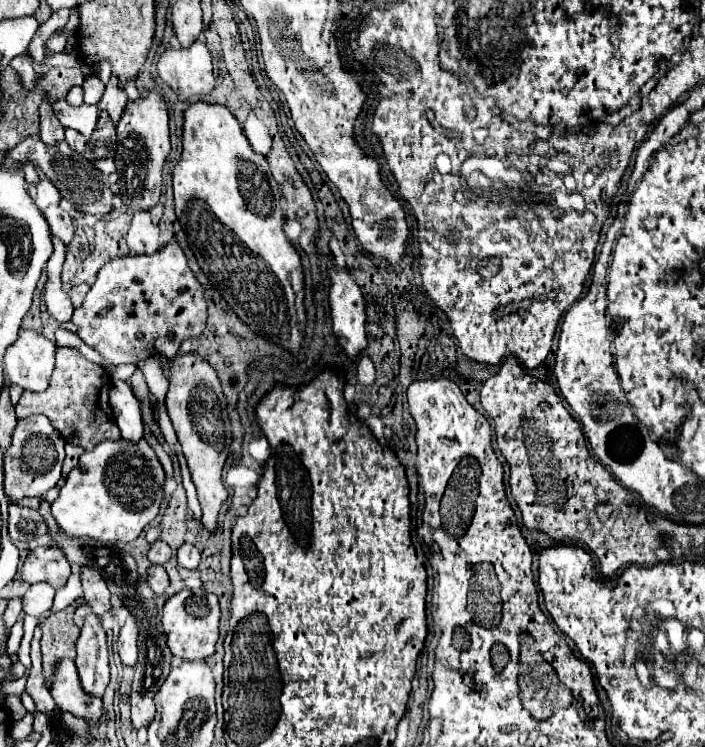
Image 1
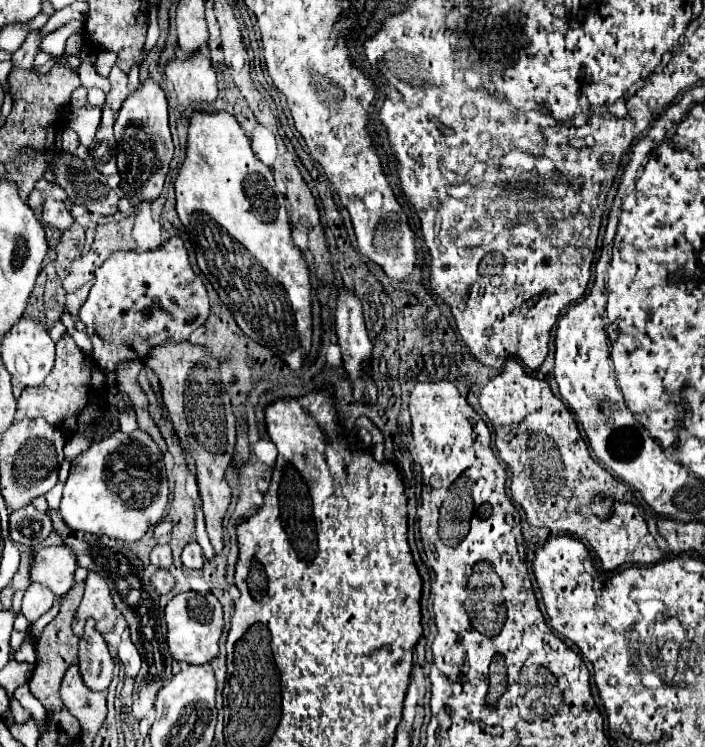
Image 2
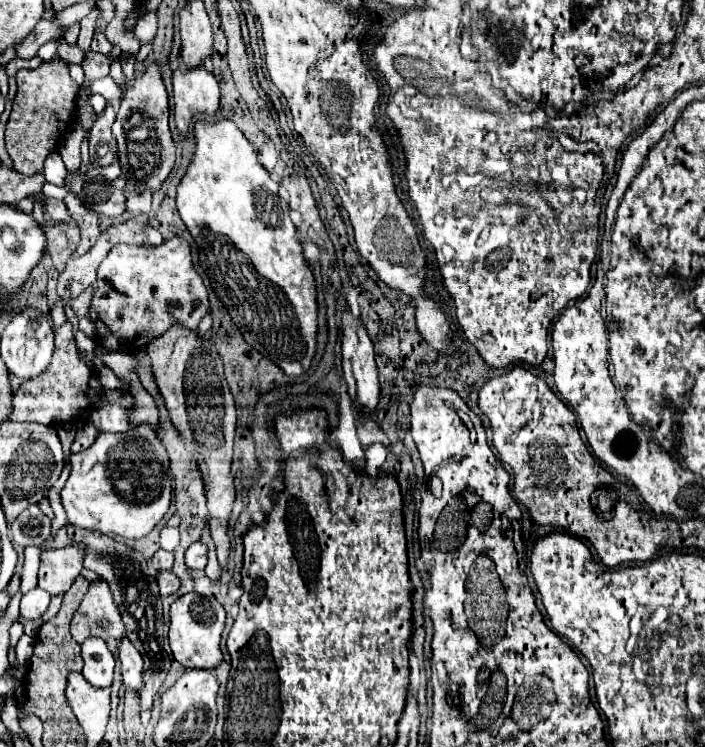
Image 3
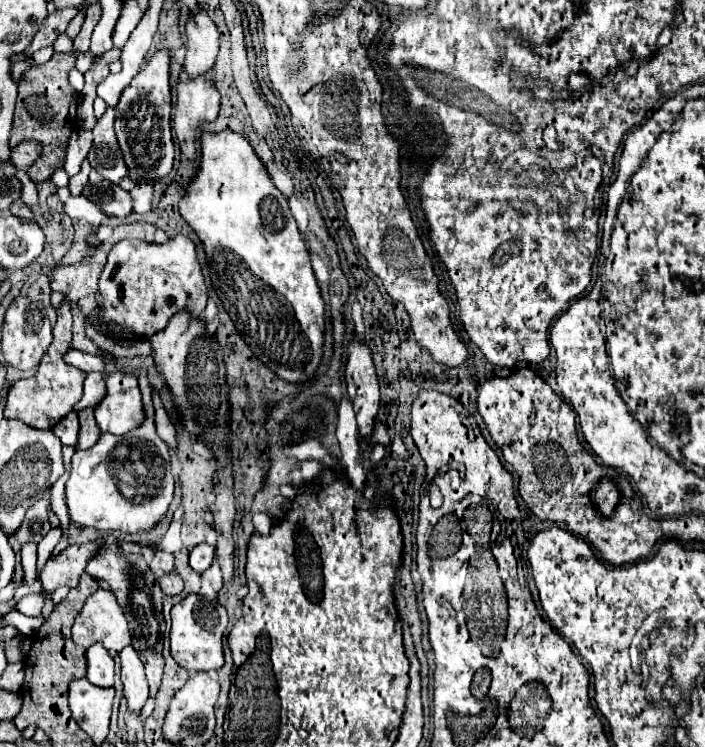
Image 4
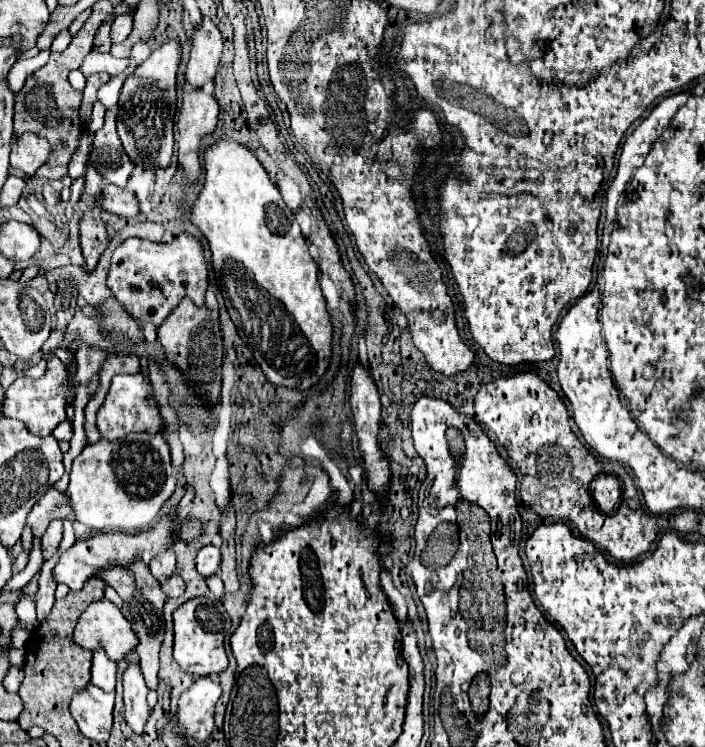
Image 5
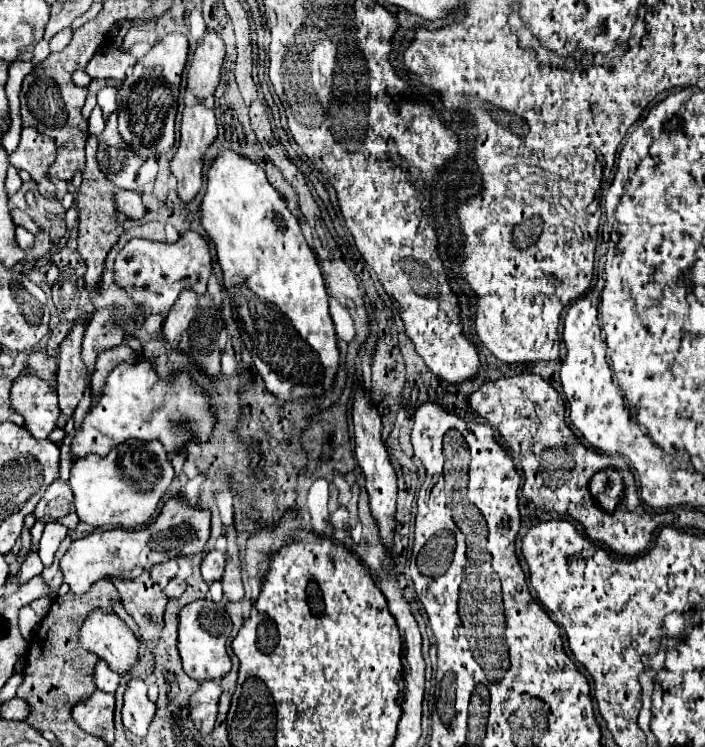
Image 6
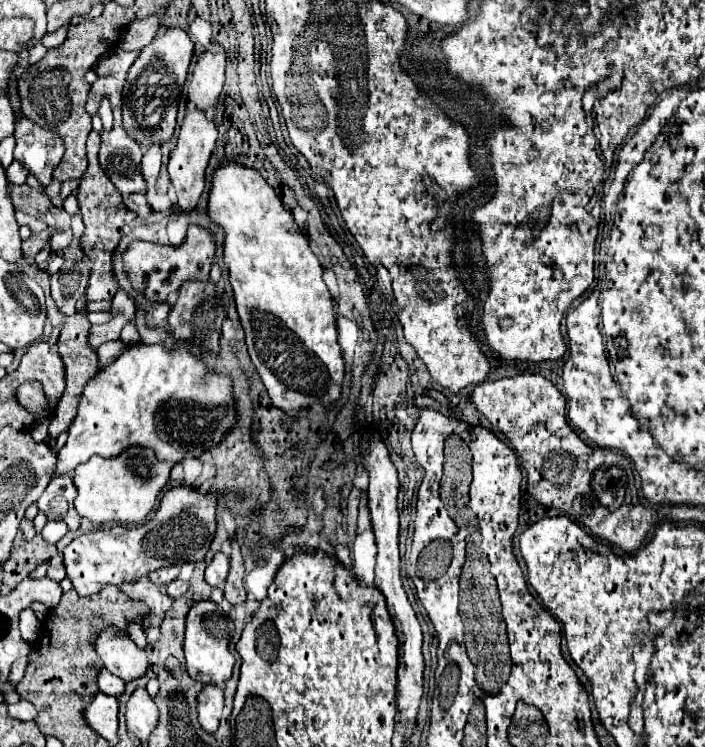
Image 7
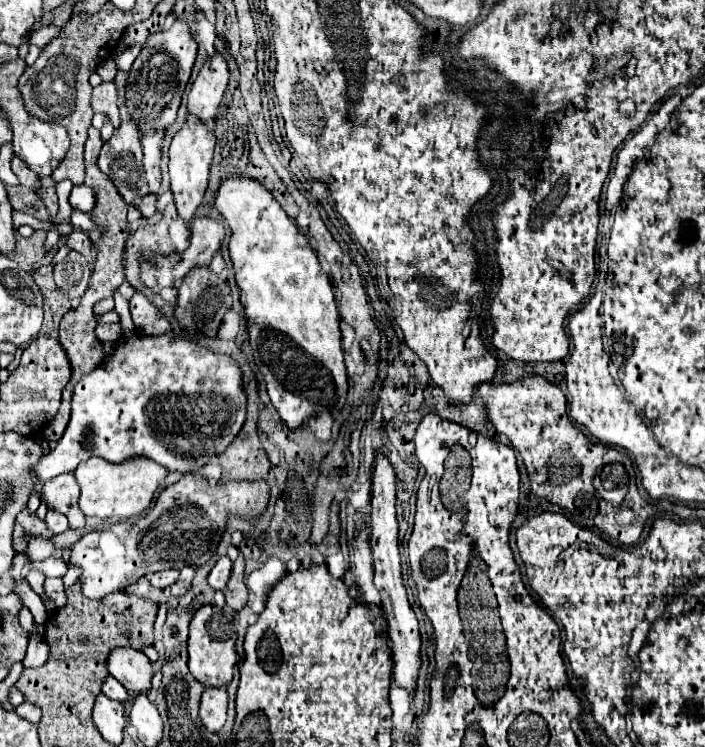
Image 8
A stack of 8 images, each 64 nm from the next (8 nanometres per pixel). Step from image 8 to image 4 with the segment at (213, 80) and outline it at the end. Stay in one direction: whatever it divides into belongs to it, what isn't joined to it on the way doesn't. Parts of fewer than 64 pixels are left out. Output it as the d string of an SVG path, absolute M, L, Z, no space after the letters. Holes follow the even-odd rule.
M198 10L192 14L186 24L186 62L184 70L190 78L204 76L216 62L220 46L220 32L214 26L212 18Z

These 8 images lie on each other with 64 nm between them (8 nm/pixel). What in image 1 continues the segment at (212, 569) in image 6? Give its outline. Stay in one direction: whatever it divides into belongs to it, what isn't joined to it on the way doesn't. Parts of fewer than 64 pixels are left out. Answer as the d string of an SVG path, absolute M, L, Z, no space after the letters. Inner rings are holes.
M186 542L178 550L178 564L182 568L198 568L198 564L200 564L200 550L194 544Z

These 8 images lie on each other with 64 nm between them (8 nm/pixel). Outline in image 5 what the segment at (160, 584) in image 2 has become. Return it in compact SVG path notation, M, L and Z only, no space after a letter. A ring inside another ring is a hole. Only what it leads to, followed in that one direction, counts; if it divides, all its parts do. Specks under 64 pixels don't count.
M172 574L164 584L162 590L166 596L182 596L184 594L184 580L178 574Z

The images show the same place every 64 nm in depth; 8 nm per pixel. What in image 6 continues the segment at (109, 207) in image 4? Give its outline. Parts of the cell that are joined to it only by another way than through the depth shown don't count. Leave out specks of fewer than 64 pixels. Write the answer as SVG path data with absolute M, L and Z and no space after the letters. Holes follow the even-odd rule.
M118 190L116 192L116 204L118 204L118 210L128 216L128 218L142 218L146 214L146 206L140 198L138 192L130 192L130 190Z

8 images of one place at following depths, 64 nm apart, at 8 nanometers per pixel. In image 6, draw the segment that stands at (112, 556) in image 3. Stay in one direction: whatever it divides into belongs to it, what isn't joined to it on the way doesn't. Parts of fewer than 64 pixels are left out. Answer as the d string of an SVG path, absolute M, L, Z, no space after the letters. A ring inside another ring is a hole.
M144 570L138 578L114 578L112 582L122 596L126 612L140 626L144 638L142 646L154 648L160 638L160 630L164 628L164 608L168 604L168 596L160 590L156 582L152 582L148 570Z

